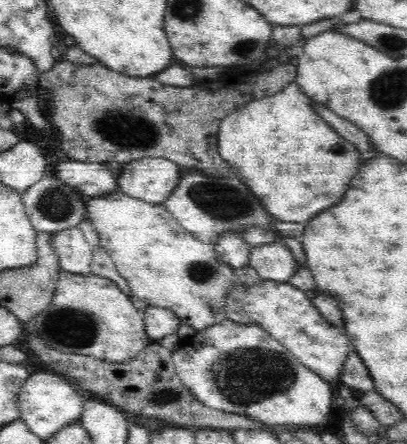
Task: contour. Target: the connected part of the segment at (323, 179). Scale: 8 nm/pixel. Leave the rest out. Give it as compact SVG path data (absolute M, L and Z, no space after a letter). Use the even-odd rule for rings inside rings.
M295 80L272 95L272 98L268 96L264 100L248 102L242 109L227 116L220 124L218 132L218 153L230 164L232 170L236 170L246 180L252 194L260 198L264 210L274 220L280 222L304 222L340 202L362 162L360 152L348 140L340 138L318 114L314 114L310 98L302 94L302 89ZM290 156L292 156L292 172L278 174L278 168L286 166Z

